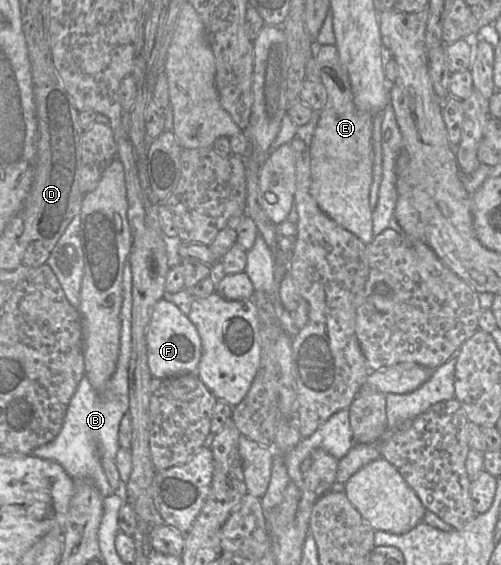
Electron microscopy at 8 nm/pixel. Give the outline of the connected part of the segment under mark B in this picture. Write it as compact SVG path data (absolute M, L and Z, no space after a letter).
M126 260L122 278L122 304L120 309L120 348L116 369L101 392L96 392L89 380L83 376L73 393L63 418L58 435L49 443L35 448L34 456L59 463L72 478L91 480L106 497L113 493L107 475L103 470L102 456L115 459L119 449L119 424L129 410L128 371L131 353L131 319L132 319L132 272Z

